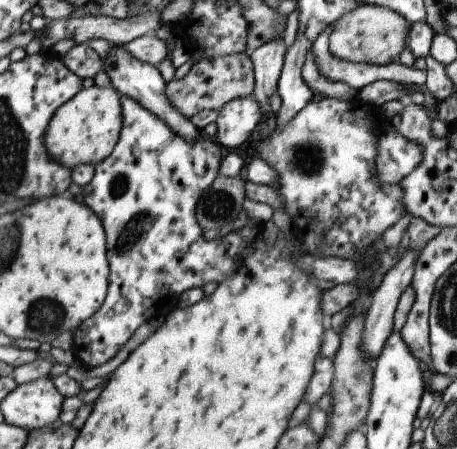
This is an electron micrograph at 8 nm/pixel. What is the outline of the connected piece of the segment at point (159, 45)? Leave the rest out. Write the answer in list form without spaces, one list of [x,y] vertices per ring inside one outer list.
[[[154,34],[144,35],[123,44],[123,50],[127,50],[135,60],[153,65],[156,68],[173,55],[171,45],[159,40]]]

